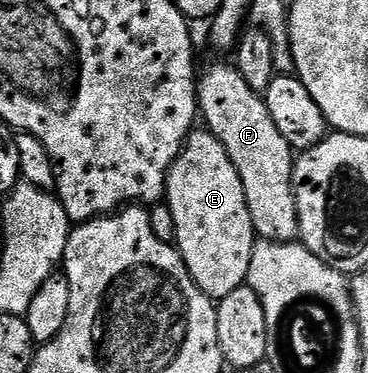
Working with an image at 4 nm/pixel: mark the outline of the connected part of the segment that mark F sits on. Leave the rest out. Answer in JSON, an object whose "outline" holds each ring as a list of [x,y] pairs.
{"outline":[[[216,62],[208,71],[201,73],[198,78],[198,110],[206,121],[207,129],[226,148],[238,176],[242,180],[242,188],[246,192],[246,204],[250,208],[250,220],[257,235],[265,242],[295,242],[300,232],[296,193],[292,187],[292,168],[294,151],[292,146],[278,132],[274,119],[266,108],[263,97],[237,72],[235,65]]]}

